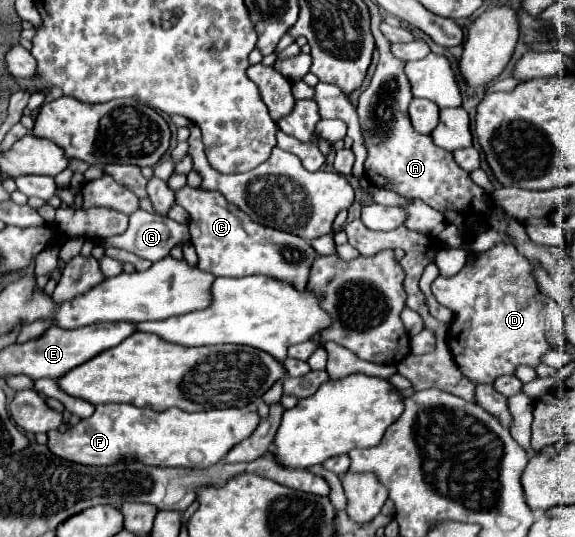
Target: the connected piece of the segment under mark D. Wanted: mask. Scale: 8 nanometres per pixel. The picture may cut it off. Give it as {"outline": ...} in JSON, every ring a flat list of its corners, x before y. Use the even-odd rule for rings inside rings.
{"outline":[[498,244,482,252,452,278,438,276,432,292,442,306,454,312,454,320,448,326,448,348,460,372,472,382,494,384,498,376,514,374,518,364,534,368,550,348,544,340,540,304,530,302,538,292,538,282,532,276,530,262,512,244]]}

